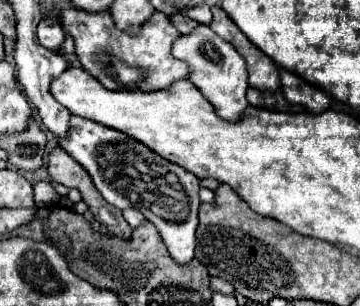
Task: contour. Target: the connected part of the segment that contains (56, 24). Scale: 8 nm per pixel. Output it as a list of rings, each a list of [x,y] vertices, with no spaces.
[[[42,19],[38,25],[38,41],[50,51],[58,51],[64,43],[64,29],[58,19]]]

